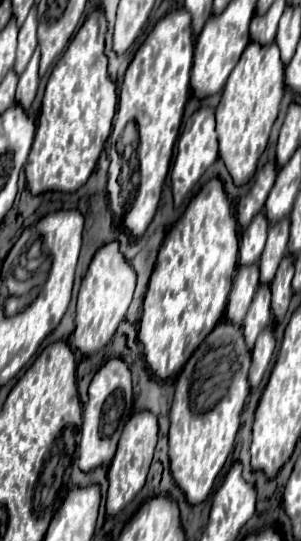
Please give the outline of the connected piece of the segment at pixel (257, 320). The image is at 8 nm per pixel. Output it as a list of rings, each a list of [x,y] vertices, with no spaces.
[[[260,285],[254,301],[242,321],[242,329],[244,329],[244,337],[246,337],[246,345],[248,349],[254,347],[254,341],[258,337],[258,333],[272,321],[272,311],[270,311],[270,287],[268,285]]]

